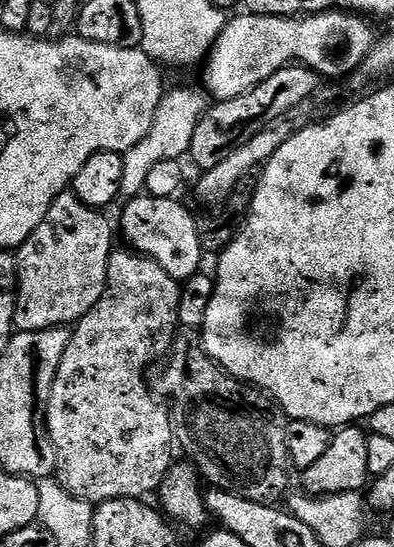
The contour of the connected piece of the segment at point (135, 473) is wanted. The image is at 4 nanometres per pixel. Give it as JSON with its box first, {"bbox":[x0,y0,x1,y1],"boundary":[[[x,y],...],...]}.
{"bbox":[43,246,181,505],"boundary":[[[121,246],[109,255],[109,265],[107,266],[108,282],[105,283],[105,293],[99,302],[95,302],[92,310],[86,314],[82,320],[77,321],[69,337],[69,345],[63,354],[63,362],[59,362],[59,370],[55,378],[48,385],[49,401],[44,401],[43,411],[45,413],[45,426],[49,430],[49,437],[55,446],[55,458],[57,459],[57,470],[55,479],[75,498],[86,500],[88,504],[99,505],[109,499],[137,499],[149,498],[149,495],[156,493],[165,481],[165,476],[173,469],[175,457],[175,437],[173,435],[173,417],[170,409],[165,408],[149,393],[149,388],[145,385],[145,371],[149,368],[149,363],[156,356],[168,357],[169,349],[172,348],[174,340],[179,335],[179,321],[177,311],[179,310],[179,298],[181,297],[181,284],[159,262],[155,262],[150,256],[143,256],[140,252],[130,250]]]}

